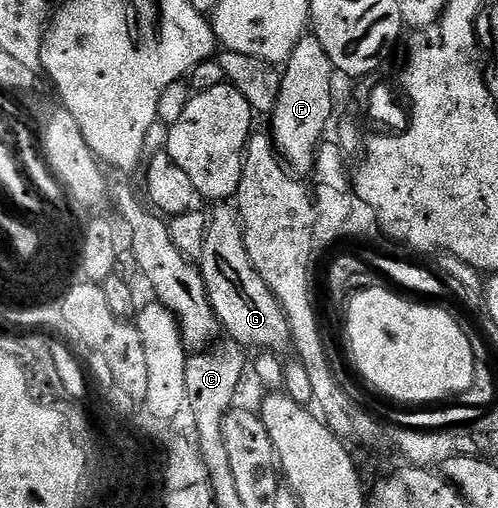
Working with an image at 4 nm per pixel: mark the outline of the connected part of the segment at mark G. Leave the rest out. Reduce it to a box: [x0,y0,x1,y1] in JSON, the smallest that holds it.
[199,204,289,351]

